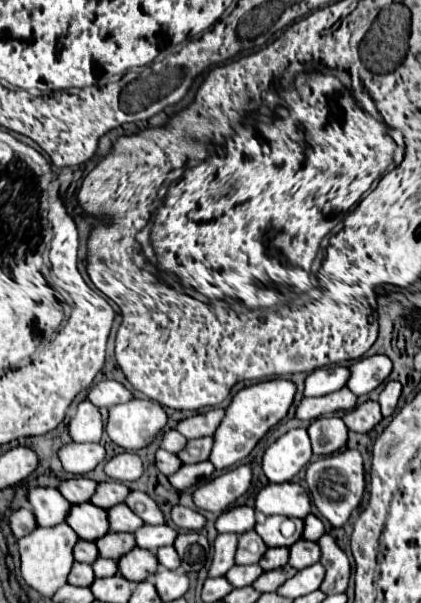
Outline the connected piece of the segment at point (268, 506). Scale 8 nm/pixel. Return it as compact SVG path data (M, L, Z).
M268 483L254 497L254 511L264 515L306 517L310 513L310 497L306 489L294 483Z

